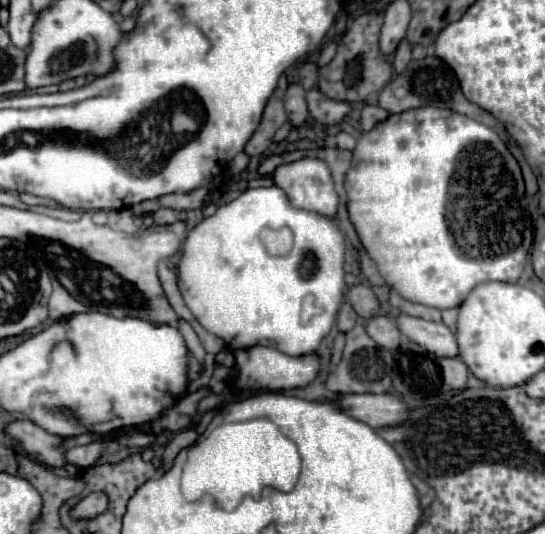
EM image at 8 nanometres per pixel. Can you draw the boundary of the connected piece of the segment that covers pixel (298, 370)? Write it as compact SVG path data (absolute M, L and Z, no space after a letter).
M251 347L235 351L237 357L237 369L239 377L235 379L235 385L239 391L257 391L257 389L269 389L269 391L281 391L281 389L295 389L311 383L319 373L319 359L315 355L307 357L289 357L279 353L273 347Z

